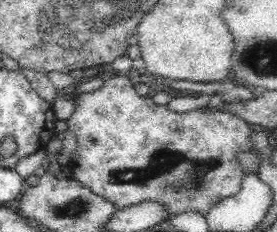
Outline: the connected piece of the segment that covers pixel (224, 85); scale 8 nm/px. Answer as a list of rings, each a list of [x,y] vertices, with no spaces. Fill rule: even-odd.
[[[158,79],[155,80],[157,85],[152,86],[155,88],[162,88],[164,86],[171,86],[174,90],[188,89],[188,92],[193,92],[195,96],[201,94],[218,94],[219,97],[214,97],[216,100],[225,100],[226,102],[240,102],[240,100],[250,100],[254,96],[254,92],[244,87],[242,83],[230,83],[227,80],[218,81],[215,83],[197,83],[185,81],[173,81],[172,79]]]

